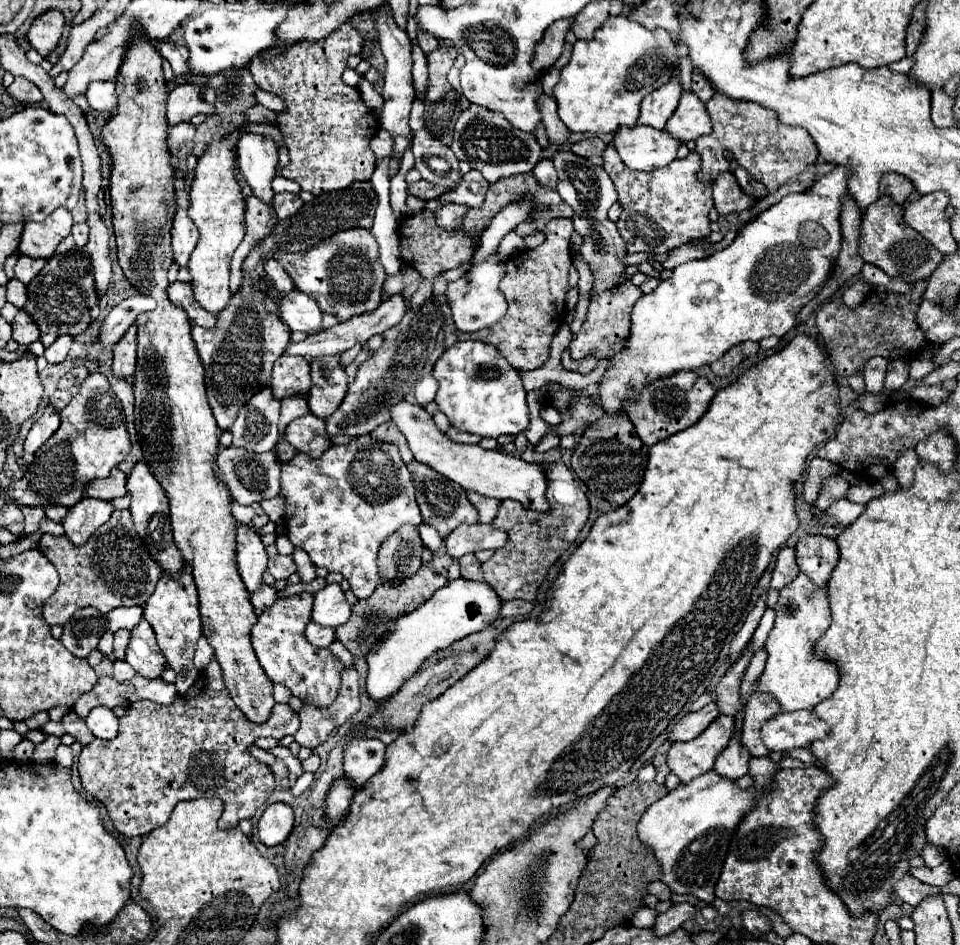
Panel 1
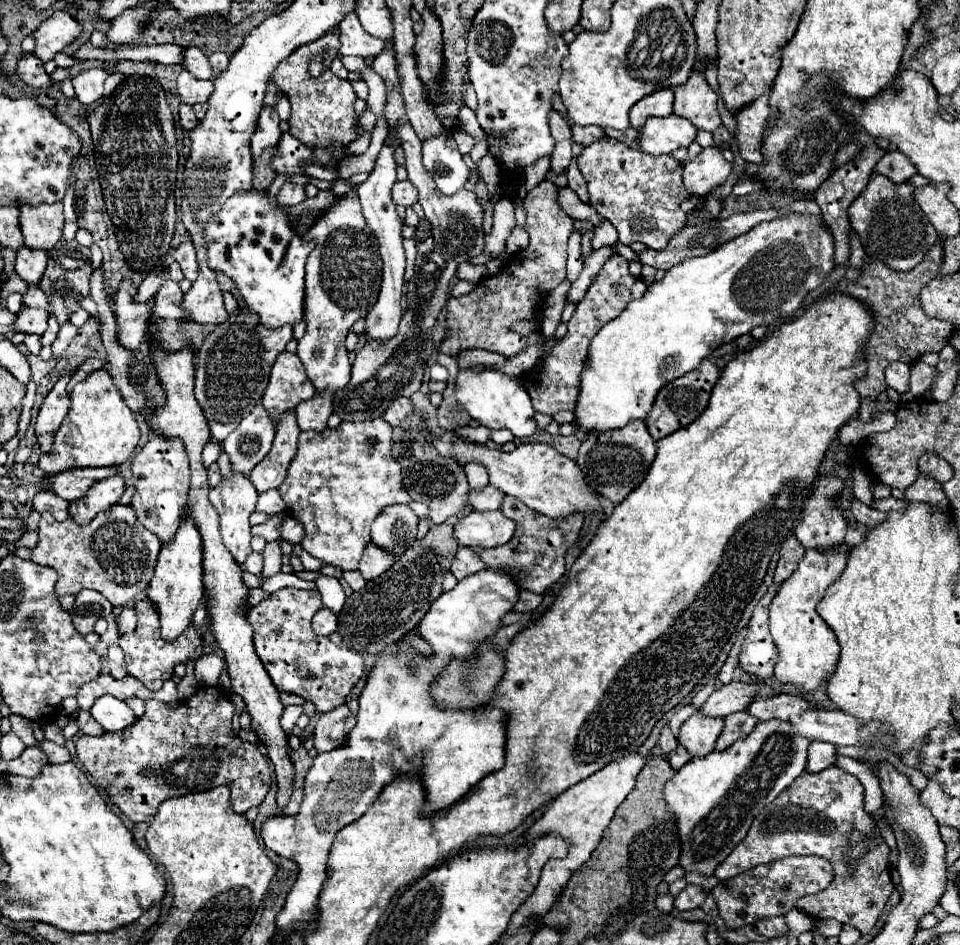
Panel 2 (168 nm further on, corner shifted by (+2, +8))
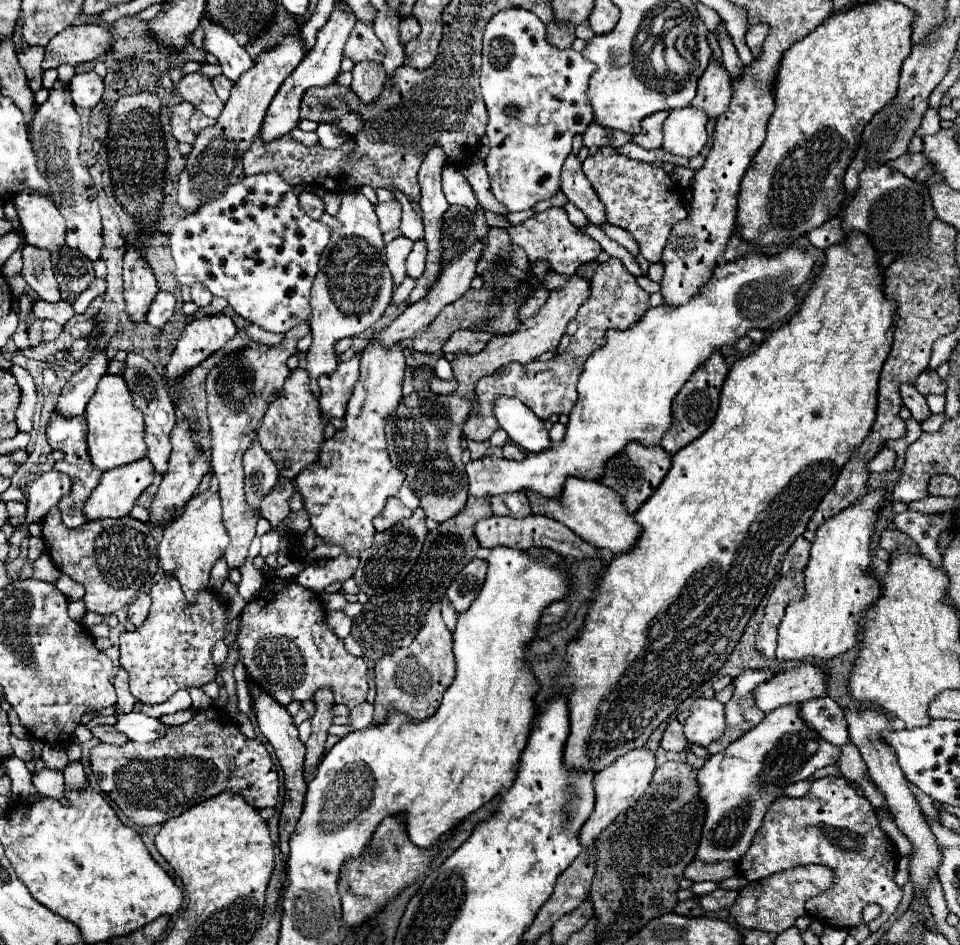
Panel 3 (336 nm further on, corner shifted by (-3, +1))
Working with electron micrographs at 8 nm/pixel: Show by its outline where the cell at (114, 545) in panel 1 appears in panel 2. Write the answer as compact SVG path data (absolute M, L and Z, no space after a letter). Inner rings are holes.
M112 505L98 513L88 525L80 527L72 519L58 523L50 513L42 513L38 545L32 549L32 561L58 571L56 595L76 595L82 589L102 593L114 607L128 607L140 599L150 583L162 543L144 525L138 525L130 505Z

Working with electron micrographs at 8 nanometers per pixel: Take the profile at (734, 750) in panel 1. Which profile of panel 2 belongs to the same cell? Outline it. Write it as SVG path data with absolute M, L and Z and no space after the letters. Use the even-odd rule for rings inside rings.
M744 711L742 713L732 713L732 715L724 717L724 721L726 721L726 727L724 727L722 735L716 741L716 749L718 751L724 751L734 741L738 741L742 737L748 737L752 733L752 729L756 727L756 723L758 723L756 717L752 717L752 715L744 713Z

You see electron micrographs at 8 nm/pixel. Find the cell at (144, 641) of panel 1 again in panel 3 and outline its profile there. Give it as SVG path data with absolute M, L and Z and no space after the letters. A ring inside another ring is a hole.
M175 576L159 578L159 582L155 582L151 588L151 596L153 596L151 612L143 622L143 626L131 632L123 632L119 636L119 666L129 674L131 694L139 702L155 706L169 700L181 688L203 688L205 684L215 680L217 666L211 660L211 648L215 646L217 640L225 636L229 612L227 612L227 604L219 600L219 594L211 588L205 588L203 592L199 592L199 596L195 598L195 604L189 604L189 606L183 604L183 590L179 588L179 582L175 580Z

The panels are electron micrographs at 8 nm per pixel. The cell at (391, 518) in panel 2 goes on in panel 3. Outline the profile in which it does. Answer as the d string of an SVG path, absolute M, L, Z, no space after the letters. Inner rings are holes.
M391 496L391 500L387 500L383 512L373 520L373 524L375 524L377 530L387 530L387 528L391 528L393 524L397 524L399 520L409 518L411 514L413 514L413 512L411 512L397 496Z

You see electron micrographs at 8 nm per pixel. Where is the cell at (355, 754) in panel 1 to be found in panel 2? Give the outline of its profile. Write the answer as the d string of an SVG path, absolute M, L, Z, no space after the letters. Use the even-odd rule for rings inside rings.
M340 705L338 709L320 715L318 725L314 729L316 753L326 753L344 747L348 741L348 733L354 729L354 725L356 717L348 711L346 705Z

